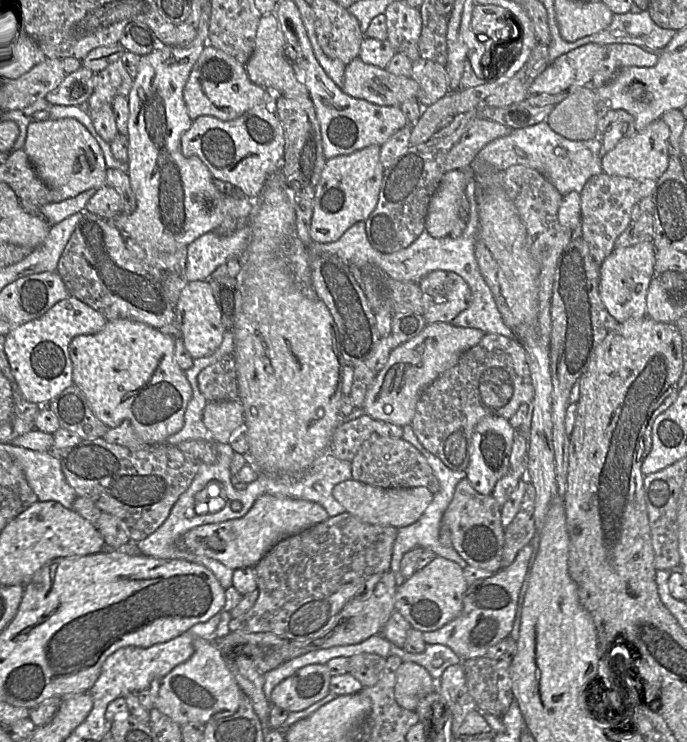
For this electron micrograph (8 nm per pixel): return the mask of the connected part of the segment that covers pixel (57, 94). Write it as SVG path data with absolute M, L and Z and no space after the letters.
M82 66L66 75L59 86L44 98L54 105L85 107L96 85L97 73Z

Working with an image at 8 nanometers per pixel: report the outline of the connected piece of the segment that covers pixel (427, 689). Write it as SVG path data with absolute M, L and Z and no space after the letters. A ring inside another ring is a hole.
M403 661L396 671L395 700L402 708L415 711L422 698L437 690L438 681L431 677L425 667L412 661Z

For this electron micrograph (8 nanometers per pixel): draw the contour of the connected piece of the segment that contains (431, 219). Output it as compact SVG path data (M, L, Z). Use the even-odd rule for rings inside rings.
M461 170L446 171L428 205L425 230L434 238L448 236L458 217L458 208L466 187Z

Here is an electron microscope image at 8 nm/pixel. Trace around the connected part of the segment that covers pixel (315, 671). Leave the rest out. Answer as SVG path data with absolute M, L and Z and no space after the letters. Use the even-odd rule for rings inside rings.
M326 664L307 665L279 683L269 702L289 713L302 711L328 696L331 678Z

